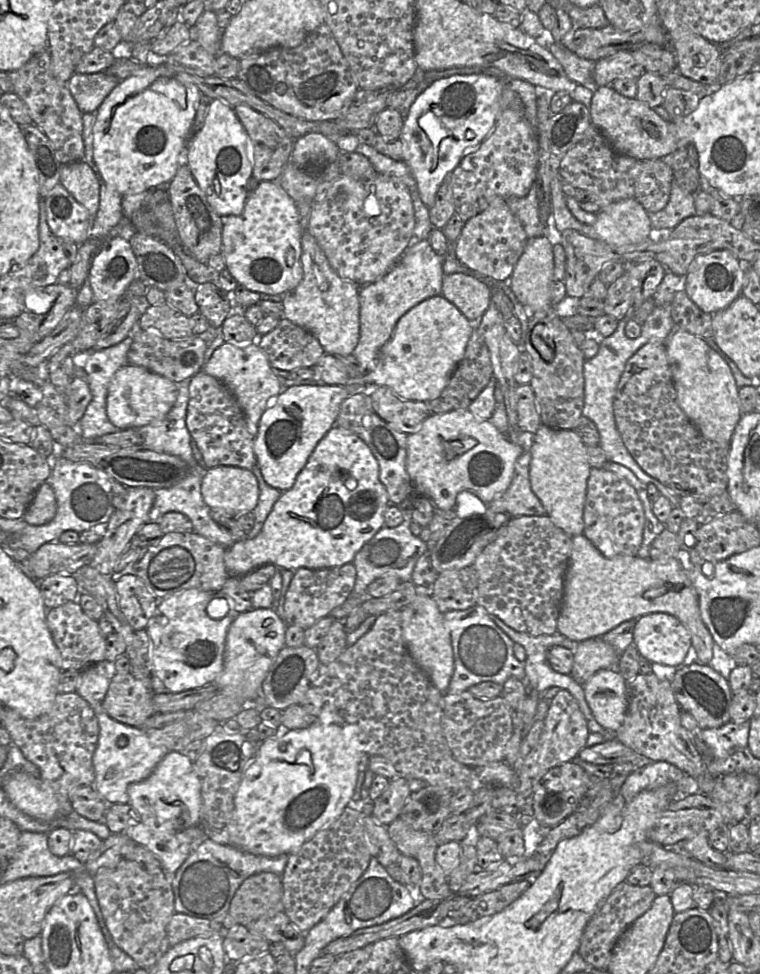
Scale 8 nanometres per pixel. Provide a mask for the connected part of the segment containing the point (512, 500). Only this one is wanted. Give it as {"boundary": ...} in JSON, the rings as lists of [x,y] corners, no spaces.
{"boundary":[[[523,451],[523,457],[515,463],[514,475],[507,490],[488,504],[494,512],[507,513],[512,517],[544,516],[545,509],[531,490],[529,480],[531,455]]]}

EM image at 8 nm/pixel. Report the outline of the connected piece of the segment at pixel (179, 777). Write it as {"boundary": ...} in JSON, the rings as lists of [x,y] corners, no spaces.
{"boundary":[[[168,752],[146,779],[129,785],[128,795],[131,816],[124,833],[156,854],[165,872],[175,874],[192,852],[190,828],[200,826],[201,780],[194,763],[184,753]]]}

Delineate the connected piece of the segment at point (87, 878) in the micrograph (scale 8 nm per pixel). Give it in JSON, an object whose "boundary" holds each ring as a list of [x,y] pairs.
{"boundary":[[[22,832],[18,848],[9,861],[9,866],[1,880],[1,884],[27,877],[48,877],[64,872],[70,873],[75,885],[90,900],[97,919],[100,919],[101,926],[106,926],[96,895],[94,877],[87,871],[85,864],[81,863],[72,853],[63,857],[54,855],[49,850],[46,833]]]}

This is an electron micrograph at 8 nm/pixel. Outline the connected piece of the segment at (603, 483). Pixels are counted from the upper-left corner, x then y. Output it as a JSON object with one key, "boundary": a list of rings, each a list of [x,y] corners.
{"boundary":[[[591,468],[583,521],[583,535],[604,557],[637,556],[643,538],[644,511],[635,489],[624,478],[604,468]]]}

